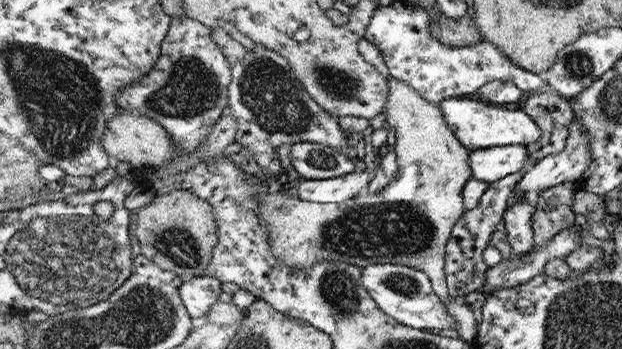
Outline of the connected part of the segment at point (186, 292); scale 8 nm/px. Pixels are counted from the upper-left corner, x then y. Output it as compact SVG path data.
M210 273L184 282L181 296L193 317L207 317L207 313L210 313L214 304L219 301L221 285L222 282Z

